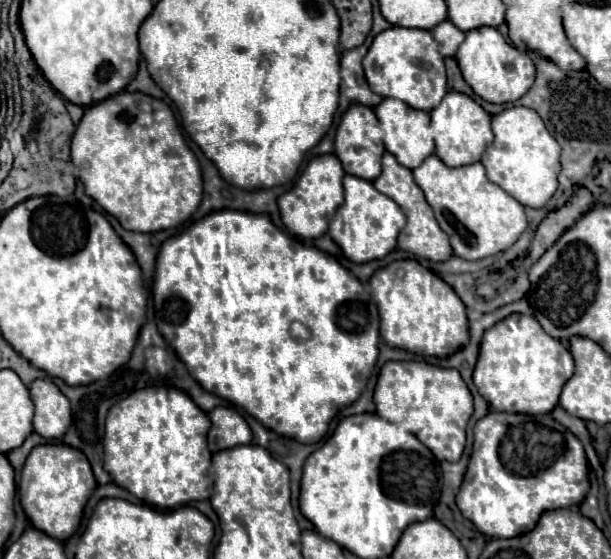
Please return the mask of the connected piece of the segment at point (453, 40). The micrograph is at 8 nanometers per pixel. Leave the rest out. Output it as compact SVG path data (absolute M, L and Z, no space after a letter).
M450 20L440 22L434 30L432 30L434 40L440 44L440 54L442 56L454 56L458 46L464 42L464 32L460 32Z

